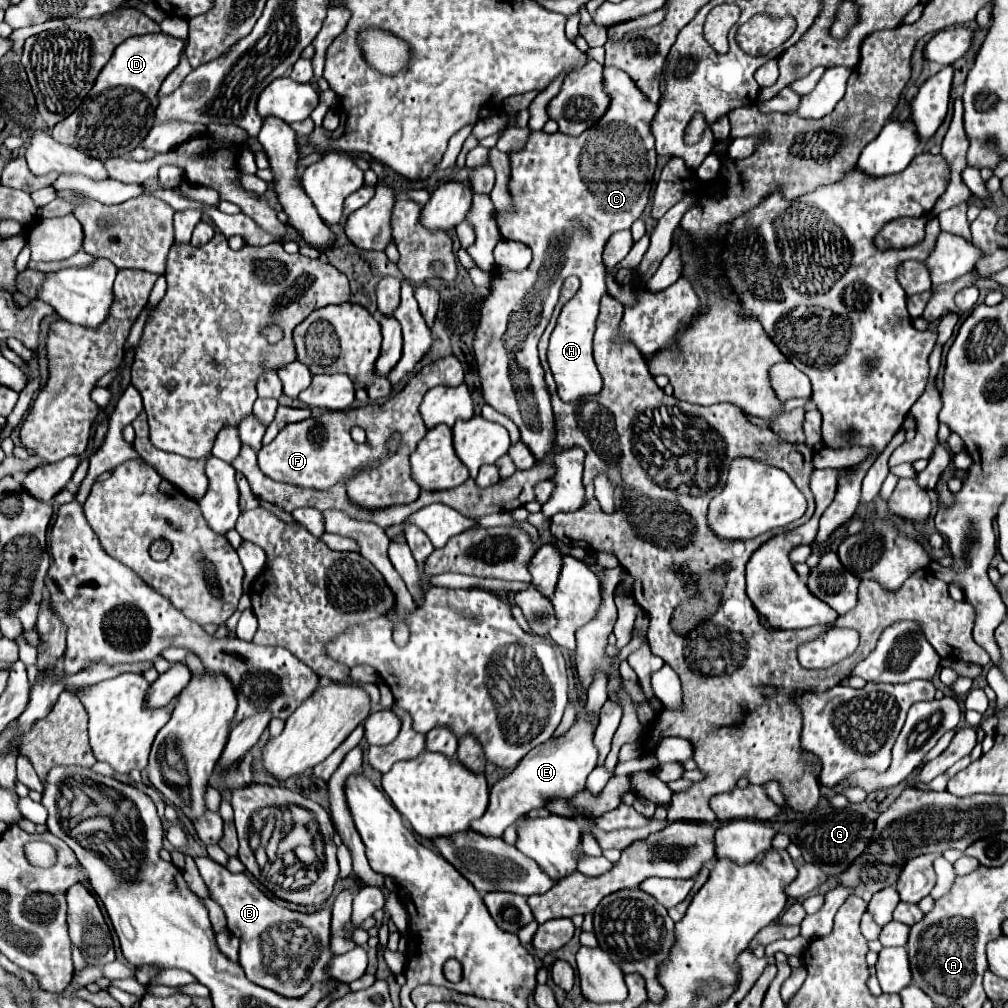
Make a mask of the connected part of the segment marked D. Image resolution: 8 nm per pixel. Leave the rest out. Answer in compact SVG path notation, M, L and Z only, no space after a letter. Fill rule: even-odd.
M165 33L135 35L123 41L99 73L91 93L83 99L79 109L53 127L51 137L57 143L83 149L83 153L101 161L131 153L143 143L149 129L155 125L159 85L177 67L183 45L181 39Z

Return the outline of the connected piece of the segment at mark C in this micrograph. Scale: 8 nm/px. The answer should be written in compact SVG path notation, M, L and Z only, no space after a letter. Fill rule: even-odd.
M615 67L603 69L603 89L607 89L611 105L607 107L607 115L603 115L595 127L577 137L531 131L525 147L509 153L509 193L513 199L513 211L495 213L495 221L503 239L521 241L531 247L533 261L525 271L495 267L489 295L479 309L479 327L473 339L475 355L485 357L477 359L485 403L517 423L521 441L531 449L537 463L545 461L549 453L555 453L551 459L555 473L549 477L549 481L555 483L555 489L549 501L541 507L545 517L575 511L583 505L581 473L585 453L579 447L559 449L555 445L555 417L547 397L537 343L553 315L561 283L569 275L577 275L583 281L583 267L603 267L601 253L609 235L621 229L631 229L633 221L639 219L649 201L657 157L655 139L651 135L651 117L655 115L657 105L639 93L627 73ZM555 159L559 161L559 169L555 171L555 165L551 163L549 185L545 185L543 191L541 161Z

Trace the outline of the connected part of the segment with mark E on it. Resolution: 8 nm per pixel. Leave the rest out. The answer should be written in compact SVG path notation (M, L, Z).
M583 713L565 737L545 741L539 749L535 749L533 755L523 757L523 761L519 761L519 765L505 779L499 779L491 787L489 807L485 815L471 821L469 829L487 837L501 837L503 831L515 823L515 819L531 809L543 807L549 797L571 799L577 791L581 791L589 773L597 767L597 749L593 745L595 727L597 721Z

